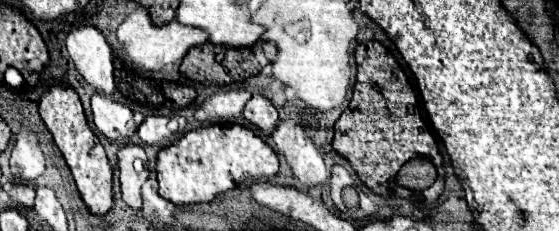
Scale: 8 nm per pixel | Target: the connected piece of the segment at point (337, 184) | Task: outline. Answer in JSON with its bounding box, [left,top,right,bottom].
[331,174,347,212]

